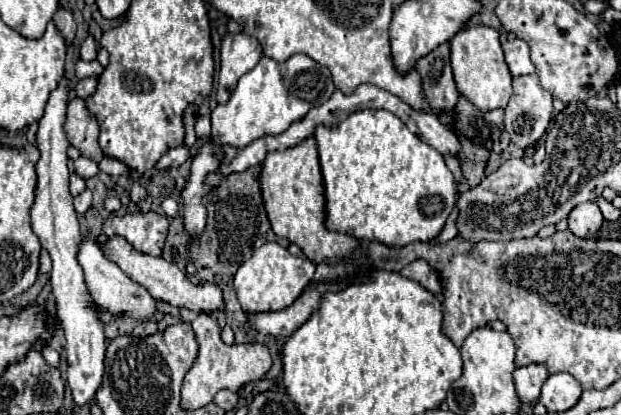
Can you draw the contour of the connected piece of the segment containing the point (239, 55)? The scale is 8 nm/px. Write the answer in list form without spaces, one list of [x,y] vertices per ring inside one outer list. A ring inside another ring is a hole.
[[[226,33],[222,37],[220,73],[218,73],[218,87],[216,87],[218,103],[230,99],[230,93],[234,91],[238,77],[254,69],[260,57],[262,57],[262,45],[258,43],[256,37],[250,37],[246,33],[236,33],[236,35]]]

